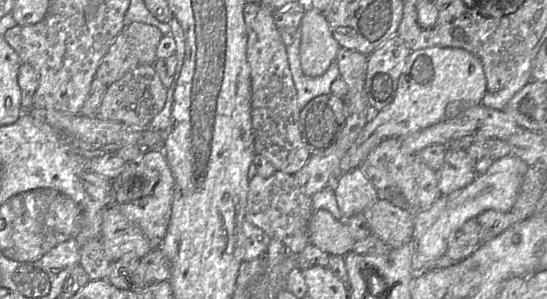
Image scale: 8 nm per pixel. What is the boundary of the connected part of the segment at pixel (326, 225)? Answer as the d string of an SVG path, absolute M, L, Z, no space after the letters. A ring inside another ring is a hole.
M324 209L313 212L309 221L310 244L318 247L330 255L344 256L352 251L355 243L344 221L336 220L332 214Z

